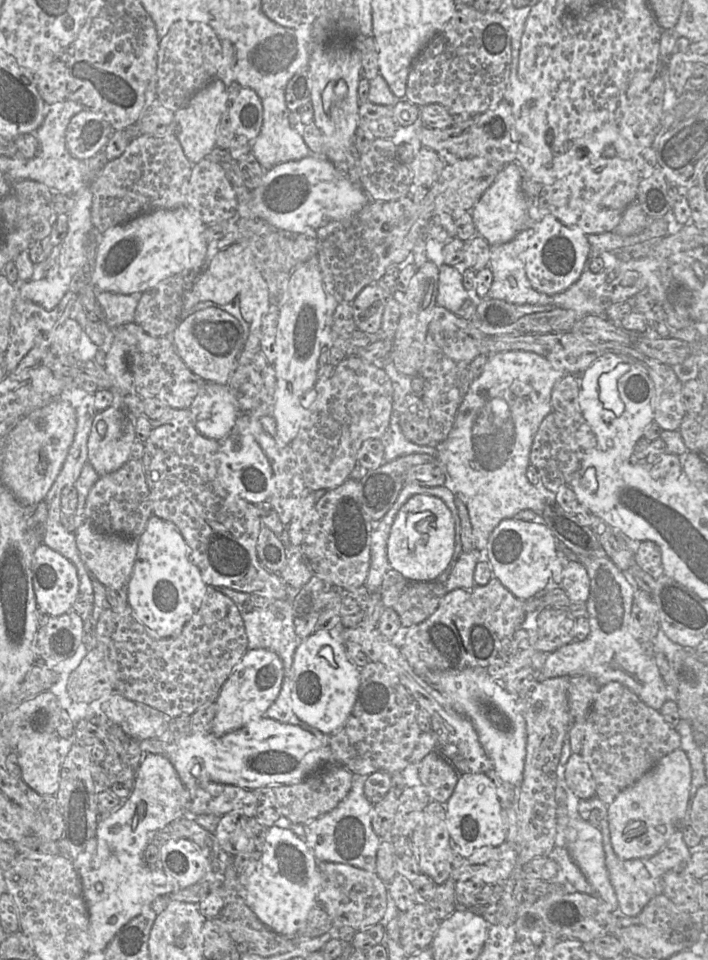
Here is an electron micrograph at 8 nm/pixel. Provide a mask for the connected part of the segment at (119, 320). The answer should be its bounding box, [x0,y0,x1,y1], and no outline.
[96,290,140,328]

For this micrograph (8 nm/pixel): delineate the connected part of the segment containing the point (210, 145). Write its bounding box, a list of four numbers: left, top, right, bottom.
[175,79,228,164]

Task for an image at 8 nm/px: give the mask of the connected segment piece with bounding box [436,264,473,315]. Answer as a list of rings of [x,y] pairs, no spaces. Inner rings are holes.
[[[444,264],[439,267],[437,306],[456,315],[462,303],[472,296],[472,293],[464,289],[462,275],[454,266]]]

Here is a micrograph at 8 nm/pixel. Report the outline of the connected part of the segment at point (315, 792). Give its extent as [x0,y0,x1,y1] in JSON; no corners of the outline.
[253,760,354,824]

